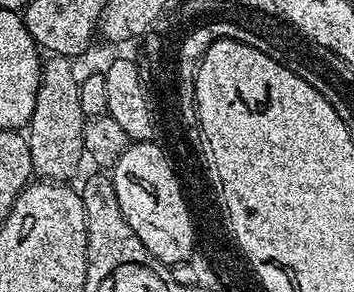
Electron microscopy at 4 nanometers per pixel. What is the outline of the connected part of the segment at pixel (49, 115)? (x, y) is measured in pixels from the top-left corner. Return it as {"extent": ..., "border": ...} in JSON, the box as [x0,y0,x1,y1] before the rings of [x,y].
{"extent":[28,55,88,182],"border":[[[53,55],[42,62],[42,78],[28,126],[28,140],[34,173],[43,181],[69,182],[78,164],[84,161],[84,127],[88,119],[80,111],[80,77],[70,65],[73,65],[71,58]]]}

